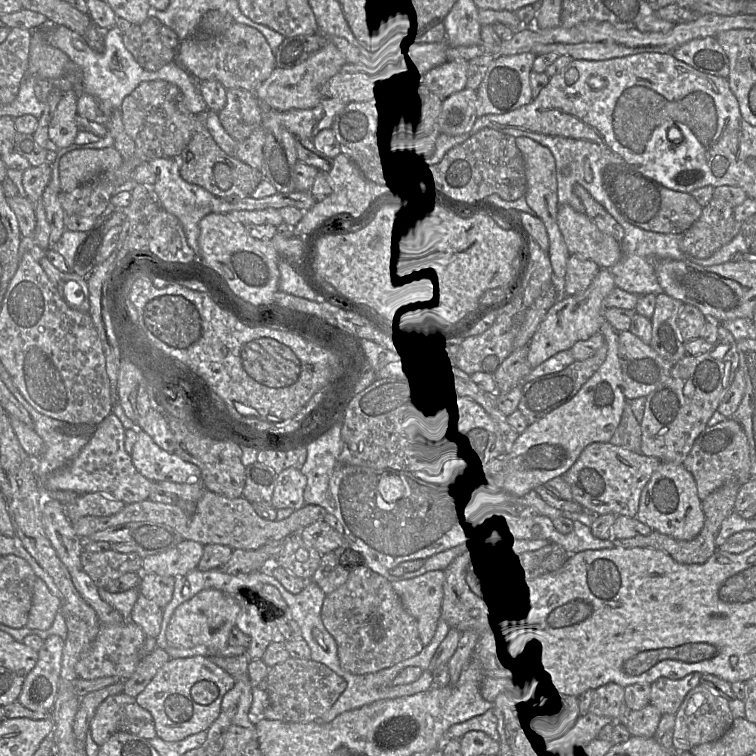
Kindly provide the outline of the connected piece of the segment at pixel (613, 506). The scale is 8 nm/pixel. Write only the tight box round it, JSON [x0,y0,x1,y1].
[562,442,661,517]

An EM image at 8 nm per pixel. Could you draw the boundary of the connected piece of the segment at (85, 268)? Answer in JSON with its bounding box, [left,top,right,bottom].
[72,211,125,280]

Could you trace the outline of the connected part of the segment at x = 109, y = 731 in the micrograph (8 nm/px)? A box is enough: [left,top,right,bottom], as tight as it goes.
[90,692,157,746]

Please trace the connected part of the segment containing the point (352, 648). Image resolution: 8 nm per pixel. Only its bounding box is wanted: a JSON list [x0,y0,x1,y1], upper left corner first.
[321,565,424,674]

